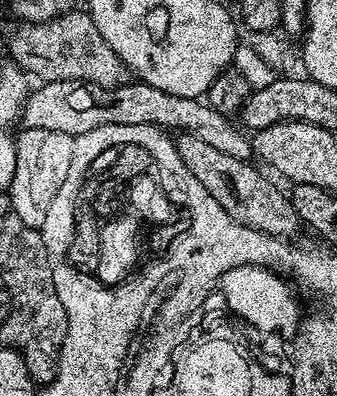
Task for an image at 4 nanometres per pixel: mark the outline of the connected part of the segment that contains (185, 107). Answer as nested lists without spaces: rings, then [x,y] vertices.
[[[79,81],[41,83],[25,96],[19,116],[22,128],[55,129],[74,137],[91,133],[91,129],[99,129],[99,125],[151,125],[170,133],[199,137],[199,141],[219,149],[219,153],[252,160],[250,136],[231,122],[230,116],[216,111],[204,98],[175,97],[140,81],[126,81],[120,87],[92,87]]]

